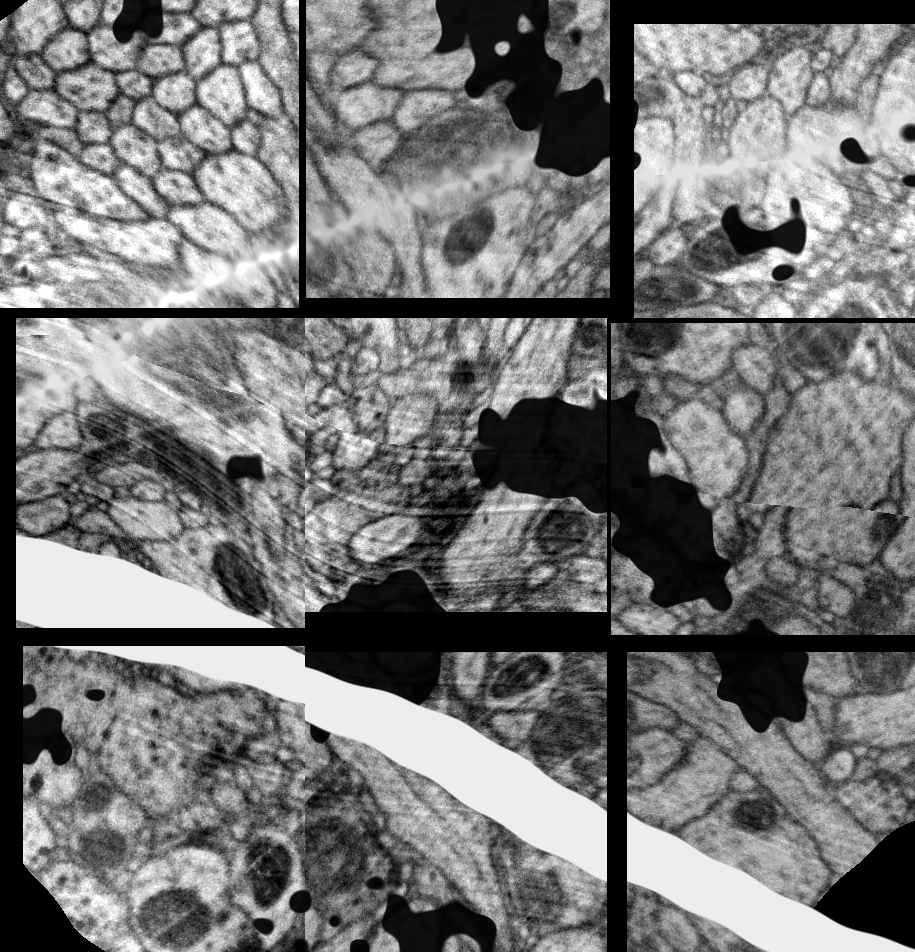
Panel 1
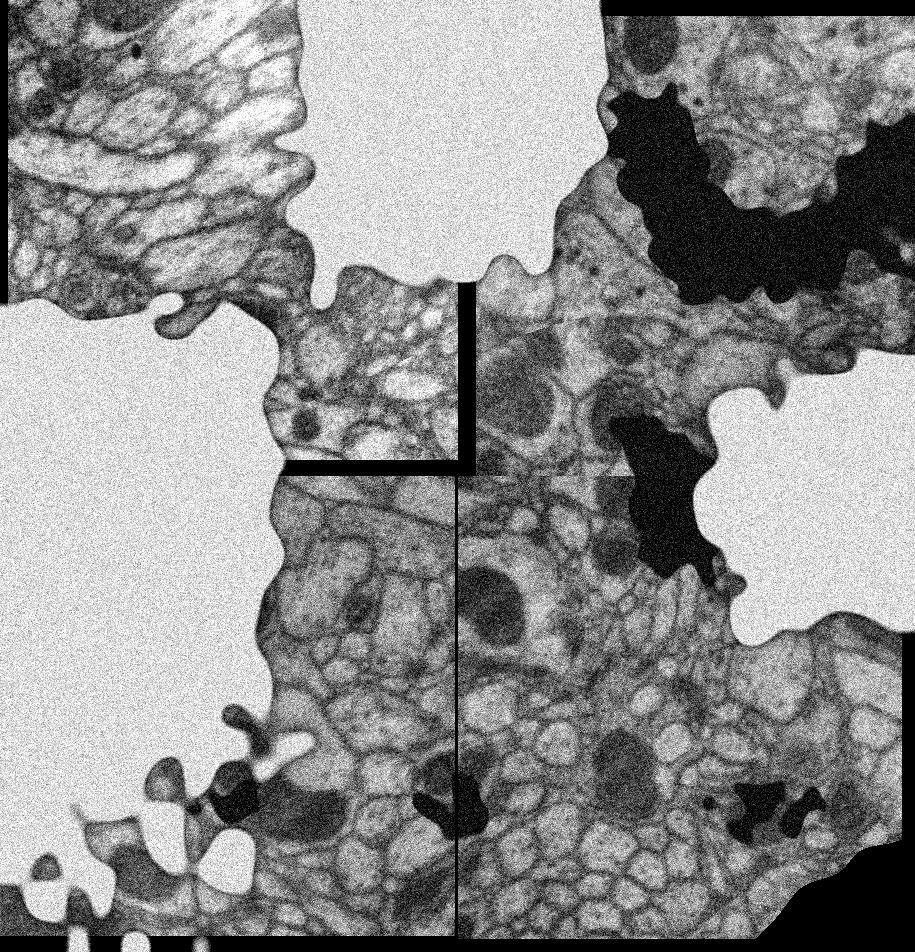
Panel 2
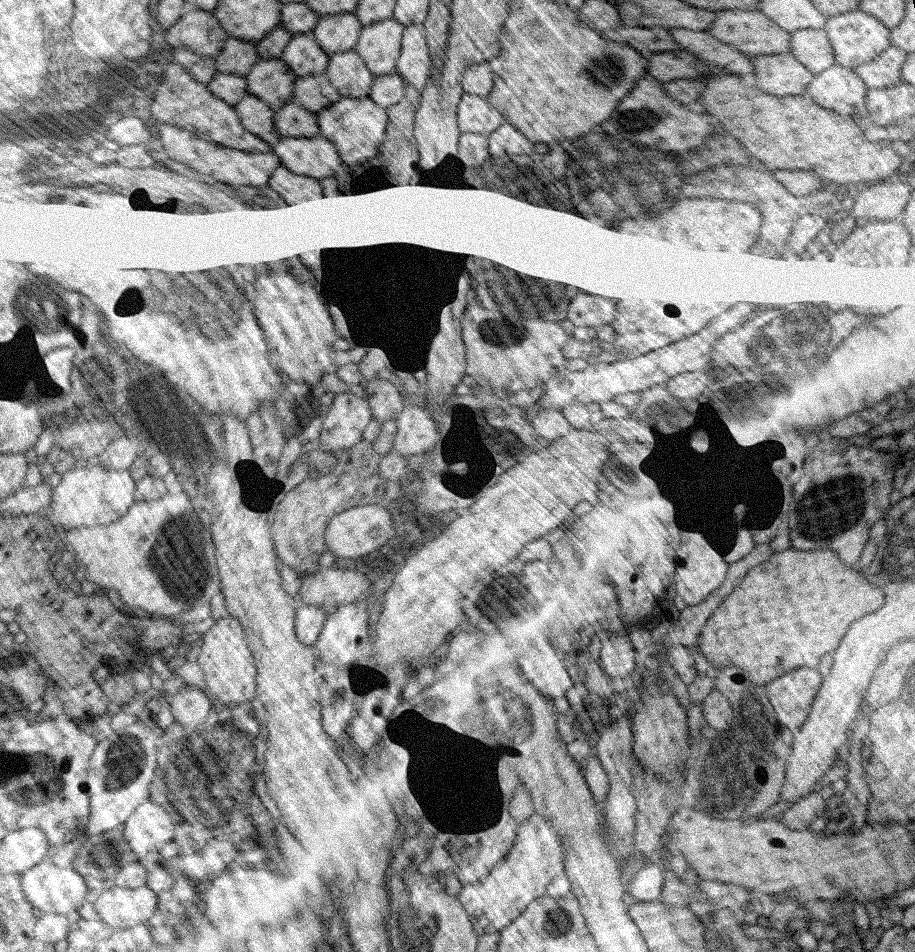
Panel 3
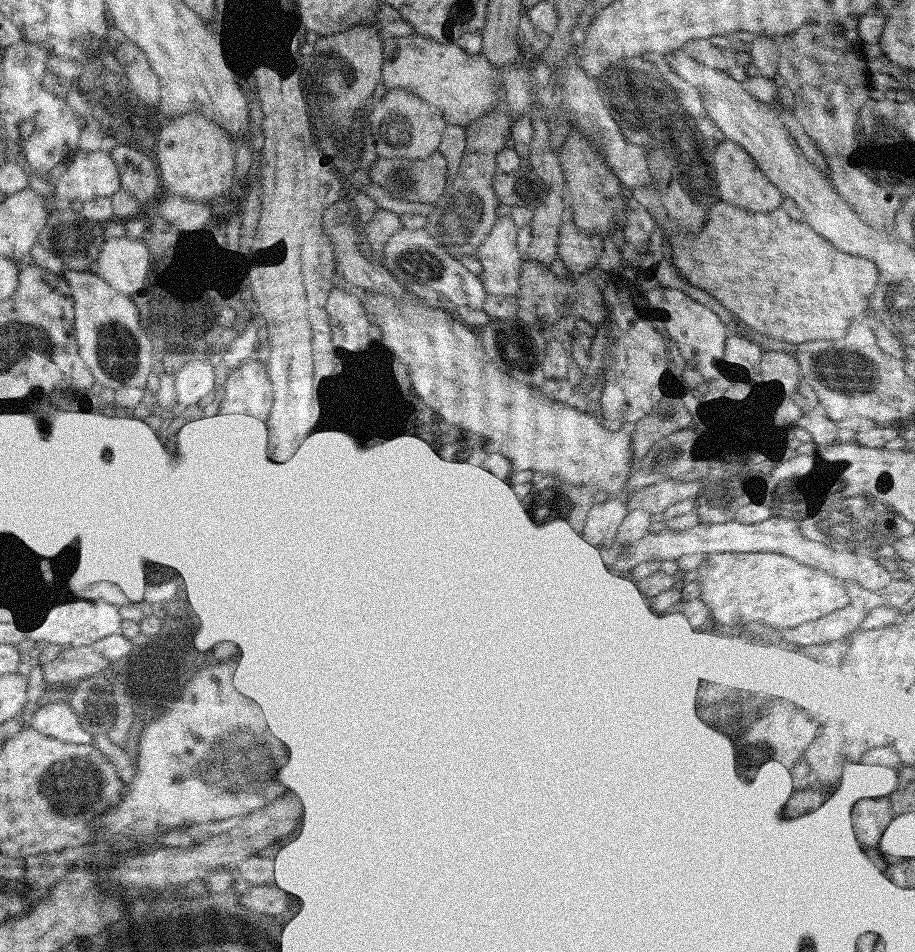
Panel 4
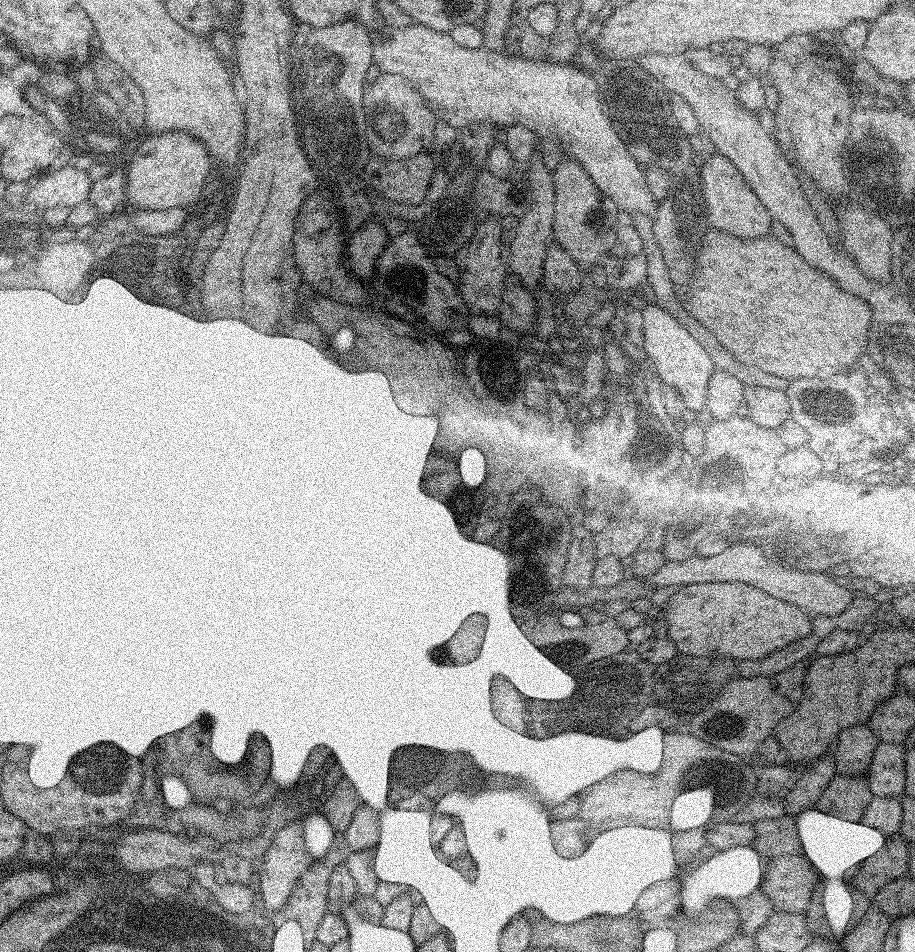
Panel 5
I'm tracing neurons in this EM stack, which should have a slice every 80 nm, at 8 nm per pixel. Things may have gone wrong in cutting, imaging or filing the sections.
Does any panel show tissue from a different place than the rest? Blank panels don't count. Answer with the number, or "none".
2

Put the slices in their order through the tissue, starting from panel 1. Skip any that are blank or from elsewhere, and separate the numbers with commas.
1, 3, 4, 5

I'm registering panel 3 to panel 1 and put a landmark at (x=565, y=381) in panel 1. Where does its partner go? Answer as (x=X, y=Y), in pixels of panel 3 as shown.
(x=595, y=500)

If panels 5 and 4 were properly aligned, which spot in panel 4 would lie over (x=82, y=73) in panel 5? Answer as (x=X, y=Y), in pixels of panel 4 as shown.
(x=93, y=49)

